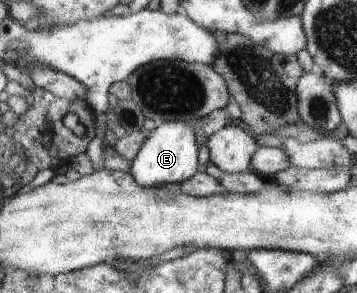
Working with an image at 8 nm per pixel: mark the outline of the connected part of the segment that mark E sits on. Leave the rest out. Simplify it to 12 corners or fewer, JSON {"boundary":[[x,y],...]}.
{"boundary":[[164,122],[131,173],[141,187],[191,179],[200,170],[194,123]]}

